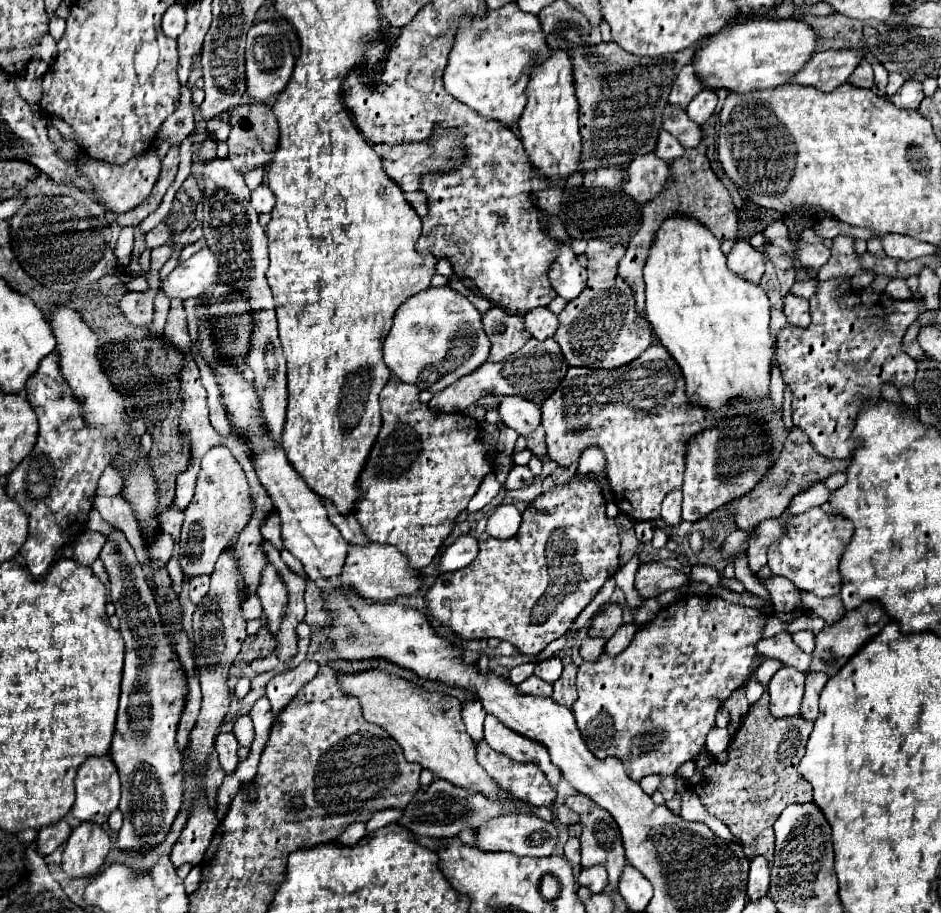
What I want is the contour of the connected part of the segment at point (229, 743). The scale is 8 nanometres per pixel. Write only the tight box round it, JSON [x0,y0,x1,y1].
[216,732,238,774]

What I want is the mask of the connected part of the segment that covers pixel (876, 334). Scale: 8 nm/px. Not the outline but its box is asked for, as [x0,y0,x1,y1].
[778,278,924,458]

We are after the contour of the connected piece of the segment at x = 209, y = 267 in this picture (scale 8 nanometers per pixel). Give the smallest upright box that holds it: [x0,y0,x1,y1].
[162,248,218,298]

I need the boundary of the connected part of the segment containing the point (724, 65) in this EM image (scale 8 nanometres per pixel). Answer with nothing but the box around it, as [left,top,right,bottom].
[694,18,816,92]

